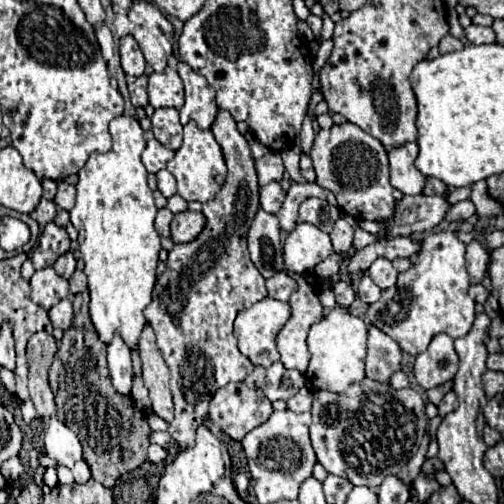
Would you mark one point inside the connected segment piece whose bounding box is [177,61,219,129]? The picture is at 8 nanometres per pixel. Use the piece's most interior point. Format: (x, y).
(200, 105)

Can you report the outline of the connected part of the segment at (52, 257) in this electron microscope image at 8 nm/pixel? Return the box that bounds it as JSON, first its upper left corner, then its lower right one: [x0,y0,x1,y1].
[31,223,69,269]

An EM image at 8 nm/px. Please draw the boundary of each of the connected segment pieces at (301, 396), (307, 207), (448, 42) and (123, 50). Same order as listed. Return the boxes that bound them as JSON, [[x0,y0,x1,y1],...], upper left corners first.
[[287,387,311,413],[298,197,341,233],[439,35,463,53],[119,35,145,77]]

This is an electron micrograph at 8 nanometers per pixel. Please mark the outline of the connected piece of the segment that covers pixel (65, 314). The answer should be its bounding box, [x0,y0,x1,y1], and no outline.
[49,299,73,329]

